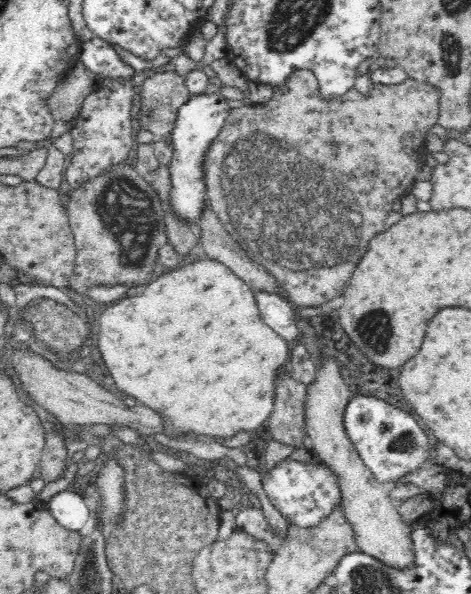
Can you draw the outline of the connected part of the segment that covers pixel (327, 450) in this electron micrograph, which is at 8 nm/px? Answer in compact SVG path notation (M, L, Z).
M332 355L324 357L322 363L318 365L316 371L316 380L312 385L308 385L307 395L307 431L309 437L309 447L316 451L319 460L323 462L329 470L336 476L337 485L340 488L341 503L346 514L346 519L350 522L355 533L355 542L358 551L364 552L367 557L380 558L380 561L388 565L404 568L412 561L413 551L411 541L409 540L409 529L411 526L404 523L397 512L397 504L392 501L389 493L393 487L382 486L373 480L370 471L364 465L364 462L357 455L352 442L345 435L343 426L343 409L352 397L348 386L340 373L340 368L336 359Z

